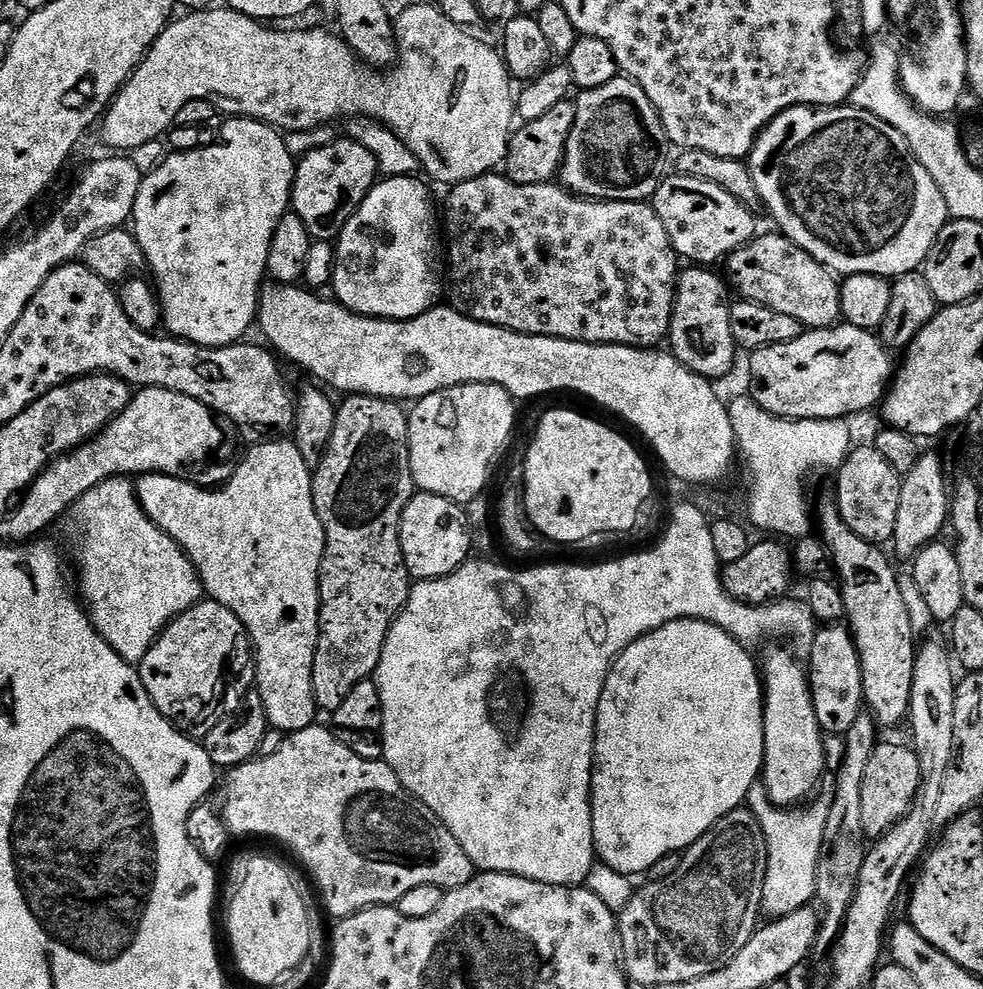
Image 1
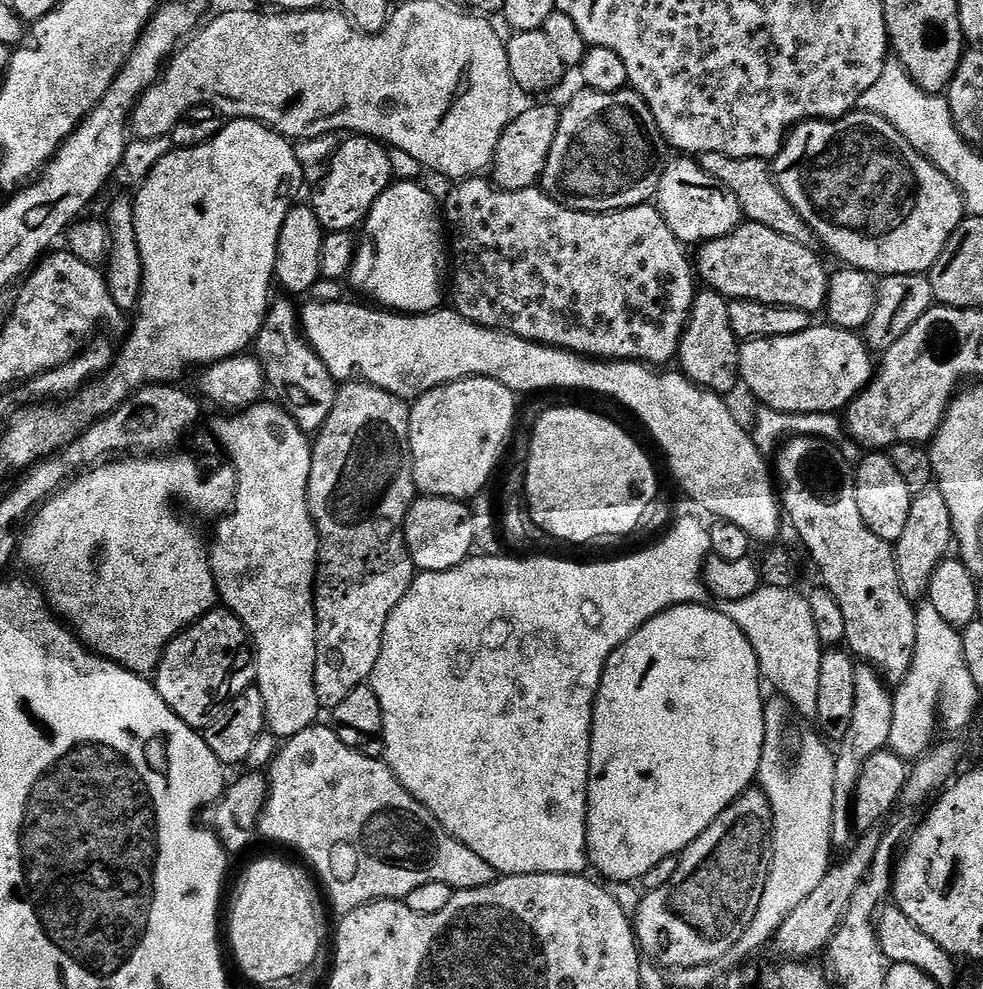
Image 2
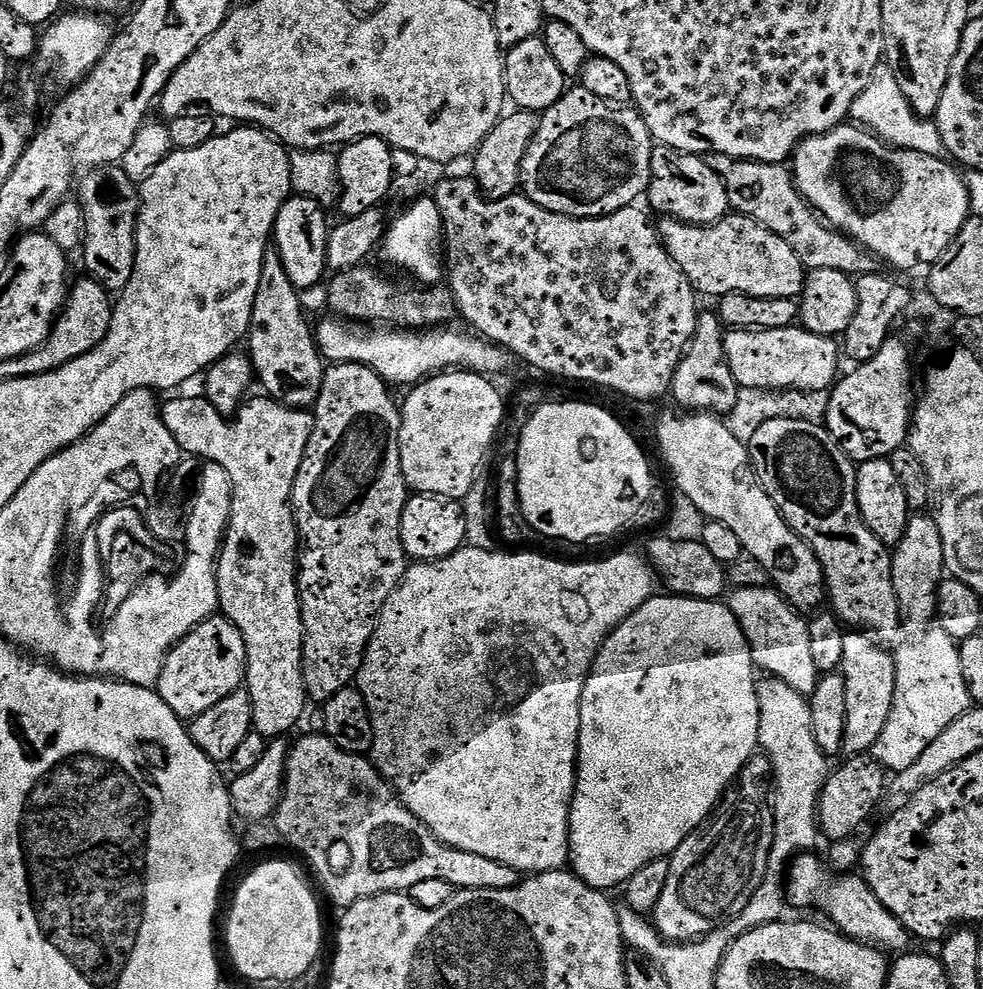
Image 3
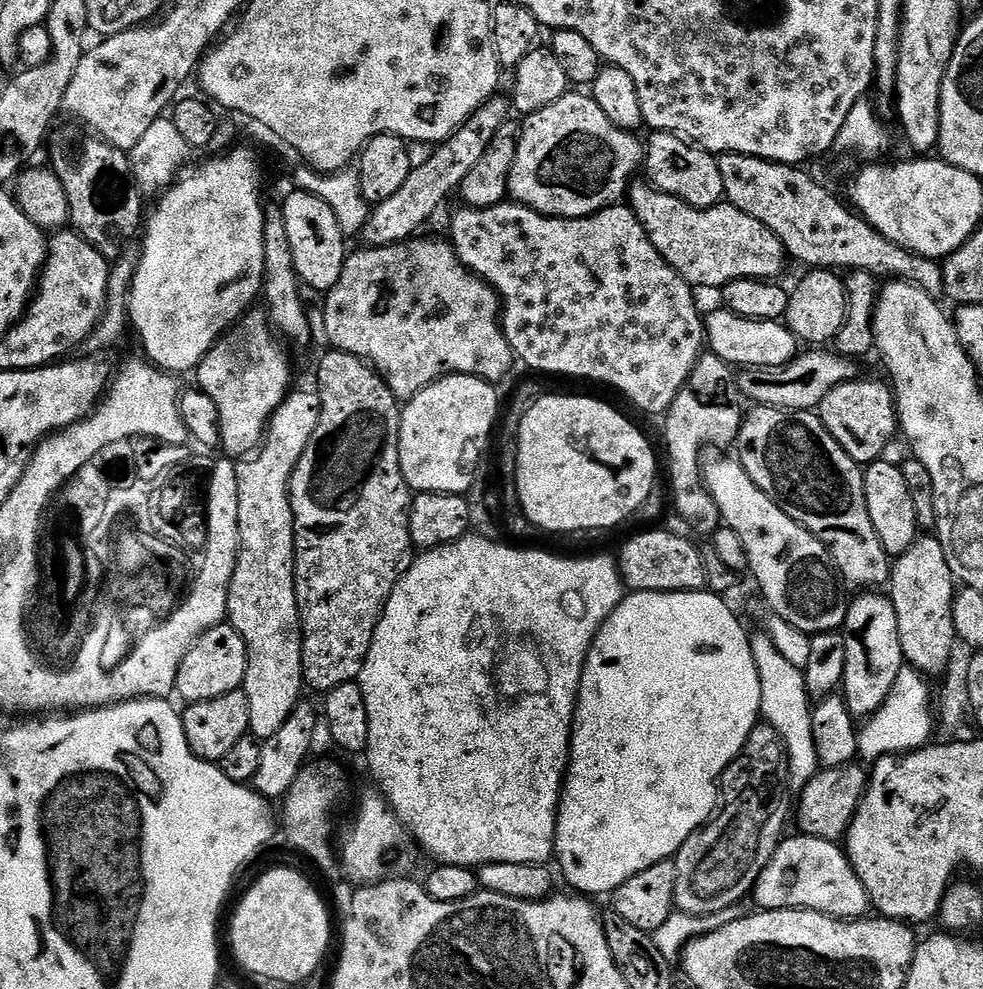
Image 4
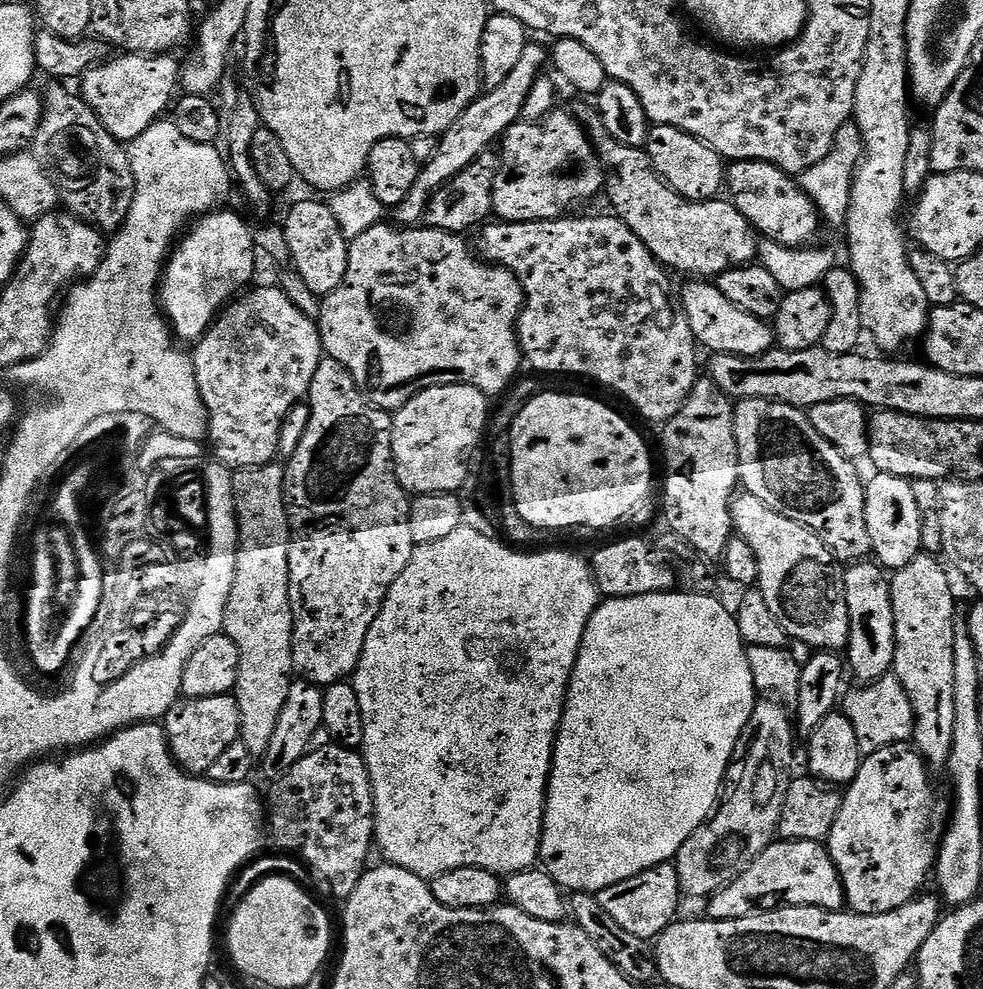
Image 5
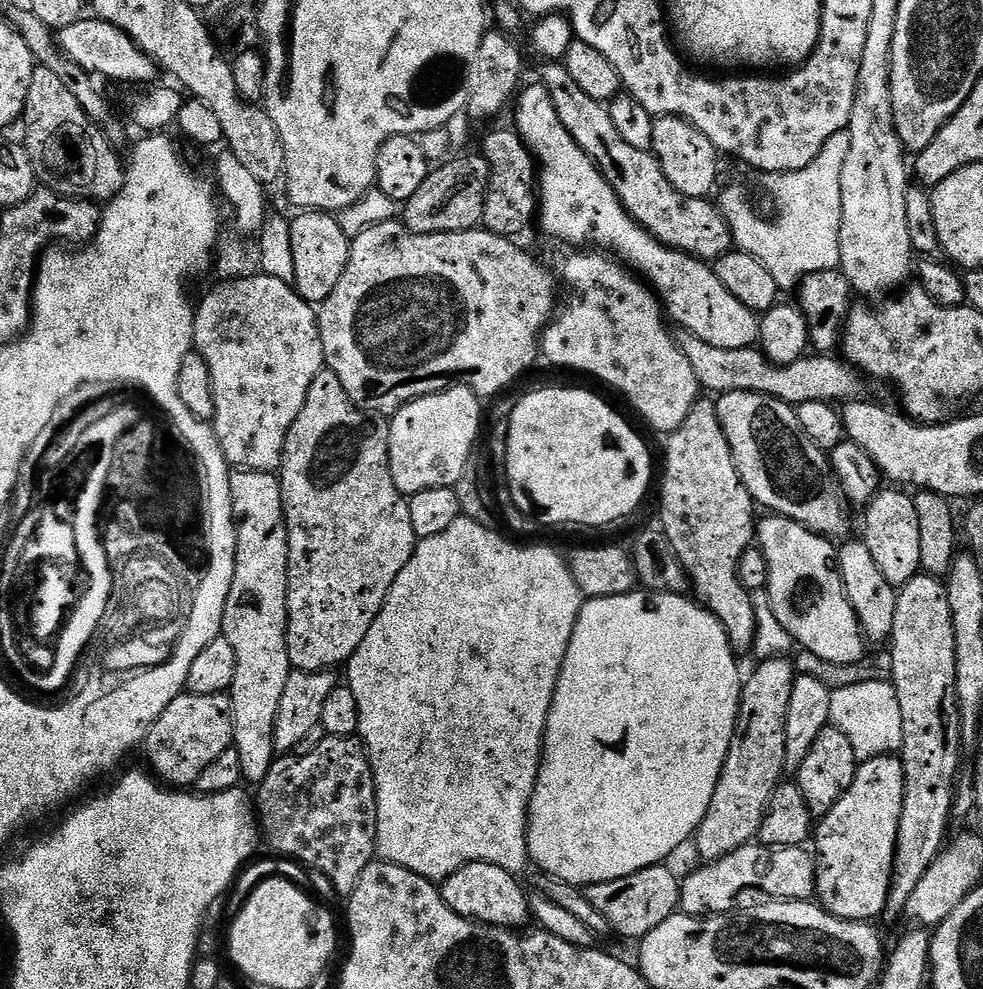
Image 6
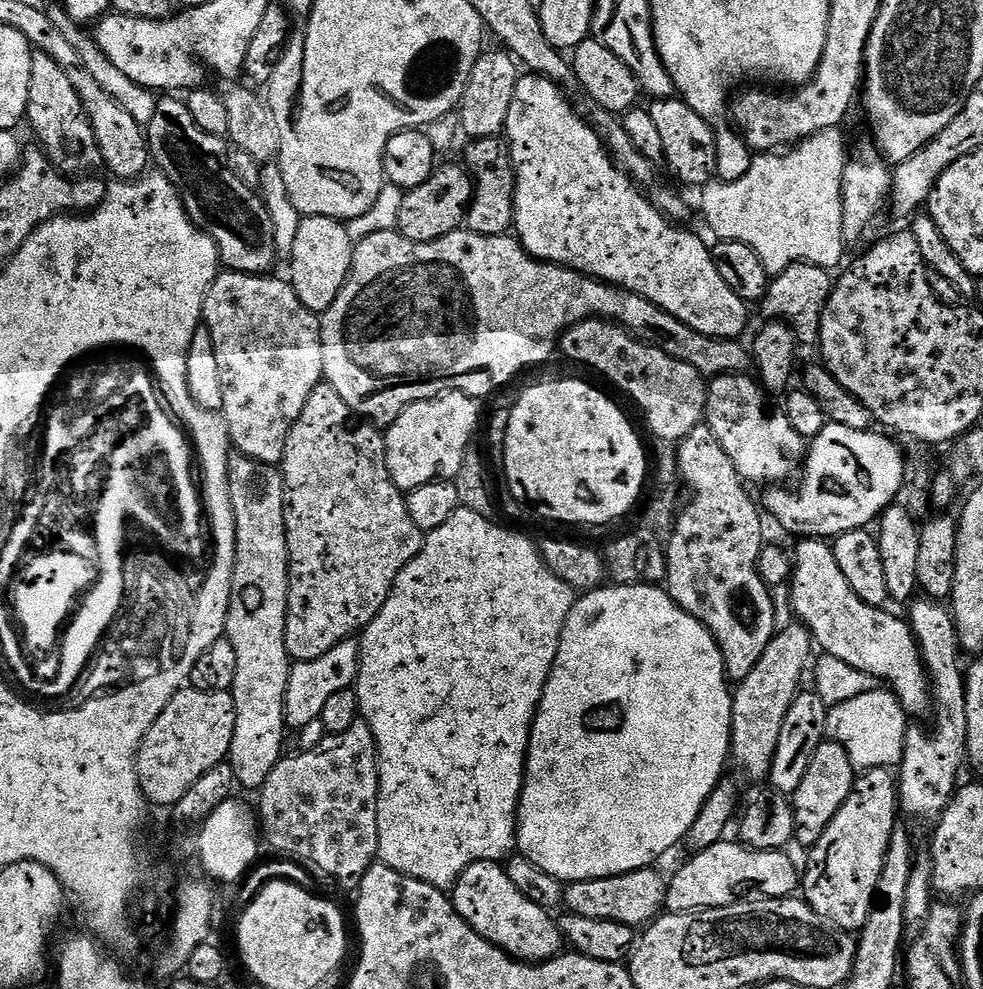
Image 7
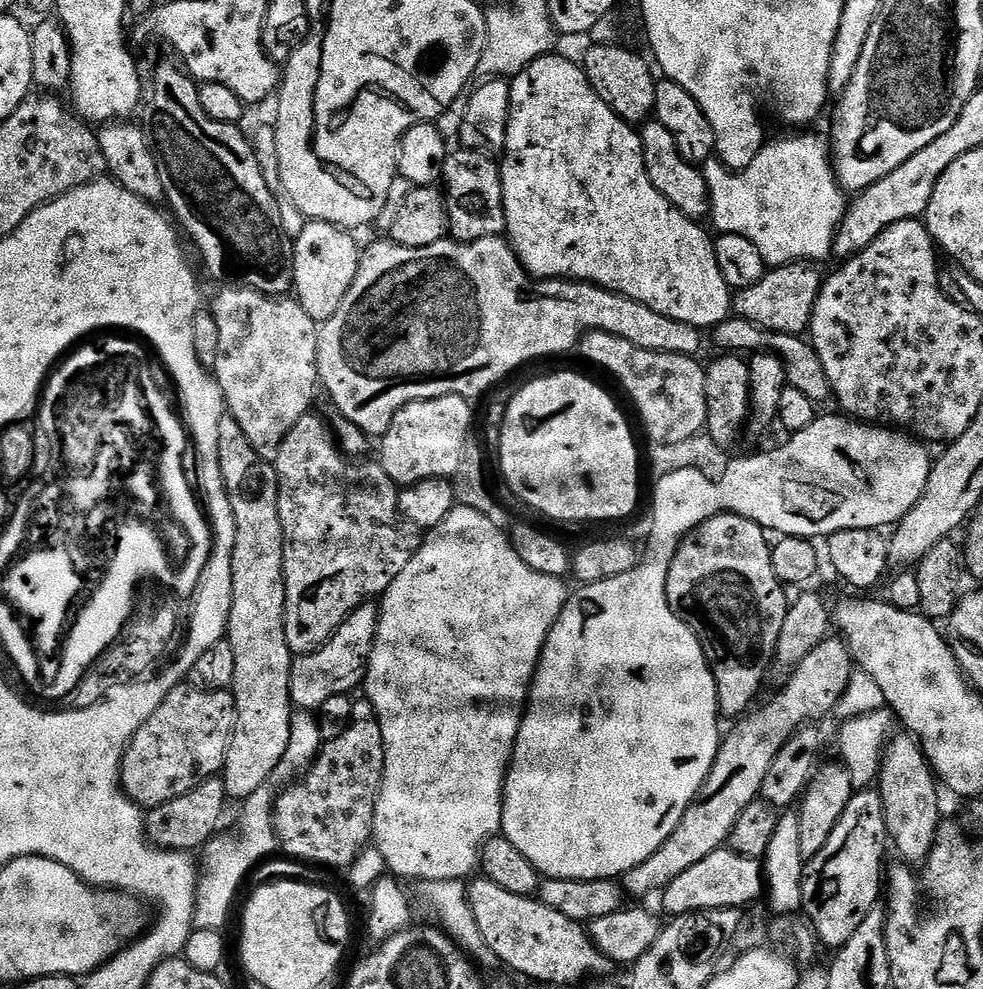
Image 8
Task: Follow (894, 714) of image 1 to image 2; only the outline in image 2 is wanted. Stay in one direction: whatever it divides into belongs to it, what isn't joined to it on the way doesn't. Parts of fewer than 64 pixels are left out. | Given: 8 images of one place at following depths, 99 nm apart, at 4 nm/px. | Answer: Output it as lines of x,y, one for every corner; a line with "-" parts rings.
793,436
785,439
774,453
774,480
778,485
778,499
783,515
792,523
802,543
808,547
816,568
820,571
823,587
834,594
838,607
846,621
844,644
857,661
871,666
884,677
889,685
903,682
910,670
915,648
915,616
913,601
906,598
898,582
898,566
893,545
878,538
858,514
858,502
854,498
856,484
850,464
843,460
827,439
819,436

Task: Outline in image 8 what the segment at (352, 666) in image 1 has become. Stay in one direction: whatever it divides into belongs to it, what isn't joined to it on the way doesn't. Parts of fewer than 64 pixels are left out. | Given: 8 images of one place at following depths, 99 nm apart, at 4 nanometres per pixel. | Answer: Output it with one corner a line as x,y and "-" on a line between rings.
309,414
298,418
298,426
286,434
282,446
278,450
278,458
274,461
276,477
280,483
278,490
278,514
282,522
282,534
284,535
284,589
286,590
286,606
284,607
284,629
286,630
286,642
290,646
293,657
304,656
307,652
317,652
317,650
330,639
342,626
342,622
355,608
361,608
363,604
375,601
383,597
384,592
406,570
406,562
414,558
414,554
422,543
421,529
416,528
409,520
400,513
398,498
400,493
397,485
393,484
392,479
386,474
386,470
379,462
372,464
360,464
359,459
349,458
340,451
327,419
324,420
317,414

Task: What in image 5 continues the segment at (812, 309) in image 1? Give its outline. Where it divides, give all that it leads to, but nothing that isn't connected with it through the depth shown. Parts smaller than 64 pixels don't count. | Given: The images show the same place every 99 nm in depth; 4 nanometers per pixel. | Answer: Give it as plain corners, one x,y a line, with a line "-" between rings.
588,106
582,109
578,112
578,119
591,136
600,164
604,167
606,197
608,196
609,202
612,203
611,211
619,220
626,222
626,226
630,226
630,230
634,230
634,234
638,234
642,242
646,242
646,250
650,250
650,254
654,254
654,258
665,268
673,273
685,272
688,278
715,278
726,270
743,268
745,264
753,263
757,259
758,233
752,223
732,205
731,199
687,200
682,198
682,194
675,192
656,172
644,148
623,144
610,135
606,126
602,126
602,118
595,107

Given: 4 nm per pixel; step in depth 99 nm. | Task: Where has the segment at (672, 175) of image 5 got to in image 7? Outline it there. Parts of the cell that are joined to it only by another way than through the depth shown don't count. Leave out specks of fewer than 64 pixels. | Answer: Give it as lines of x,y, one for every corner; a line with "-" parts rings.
669,98
653,99
648,108
650,118
654,118
654,126
658,126
658,134
662,137
663,163
684,184
695,190
703,189
716,176
718,166
718,146
712,127
702,119
685,100

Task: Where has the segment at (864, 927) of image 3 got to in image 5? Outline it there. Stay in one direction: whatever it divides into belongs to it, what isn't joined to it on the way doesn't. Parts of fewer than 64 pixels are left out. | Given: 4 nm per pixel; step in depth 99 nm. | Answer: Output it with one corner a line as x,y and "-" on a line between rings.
777,839
766,850
762,850
762,854
758,854
758,858
754,858
752,865
744,869
741,876
734,878
734,882
730,882
710,897
707,901
706,916
710,920
733,920
734,918
751,916
754,910
759,908
772,910
777,906
824,908
827,912
839,912
843,909
845,902
844,887
841,886
840,875
823,843

